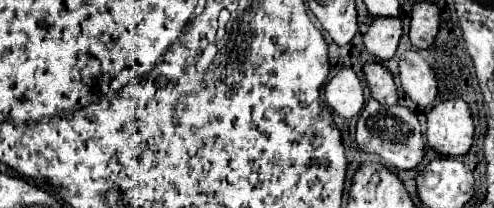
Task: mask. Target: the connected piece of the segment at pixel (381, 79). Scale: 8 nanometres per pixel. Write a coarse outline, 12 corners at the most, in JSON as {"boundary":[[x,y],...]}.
{"boundary":[[378,62],[364,74],[374,100],[384,106],[398,102],[394,76]]}

